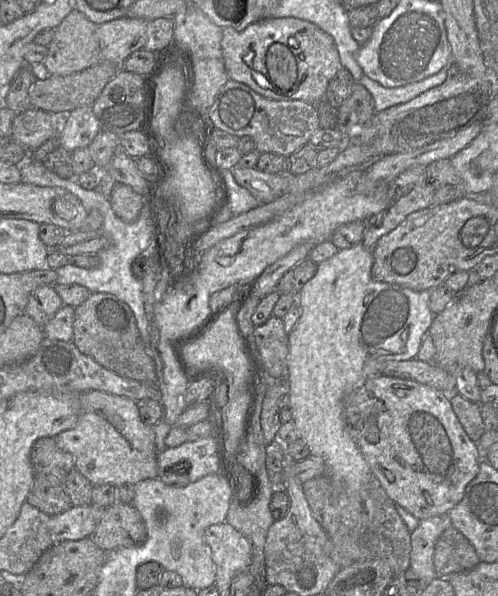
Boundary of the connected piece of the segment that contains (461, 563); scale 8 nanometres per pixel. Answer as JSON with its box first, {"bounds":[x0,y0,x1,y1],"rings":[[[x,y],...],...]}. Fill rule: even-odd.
{"bounds":[433,526,479,578],"rings":[[[453,526],[437,539],[433,564],[438,578],[472,570],[479,563],[473,545]]]}

